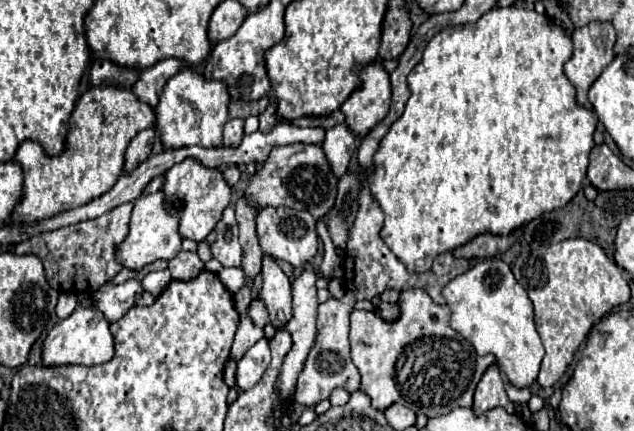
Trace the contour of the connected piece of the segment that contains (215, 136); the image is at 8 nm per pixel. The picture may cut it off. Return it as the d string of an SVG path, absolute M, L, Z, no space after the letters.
M182 67L166 85L156 105L156 127L160 139L168 149L180 149L186 145L218 147L222 145L222 129L228 121L230 95L224 81L206 79L194 67Z

